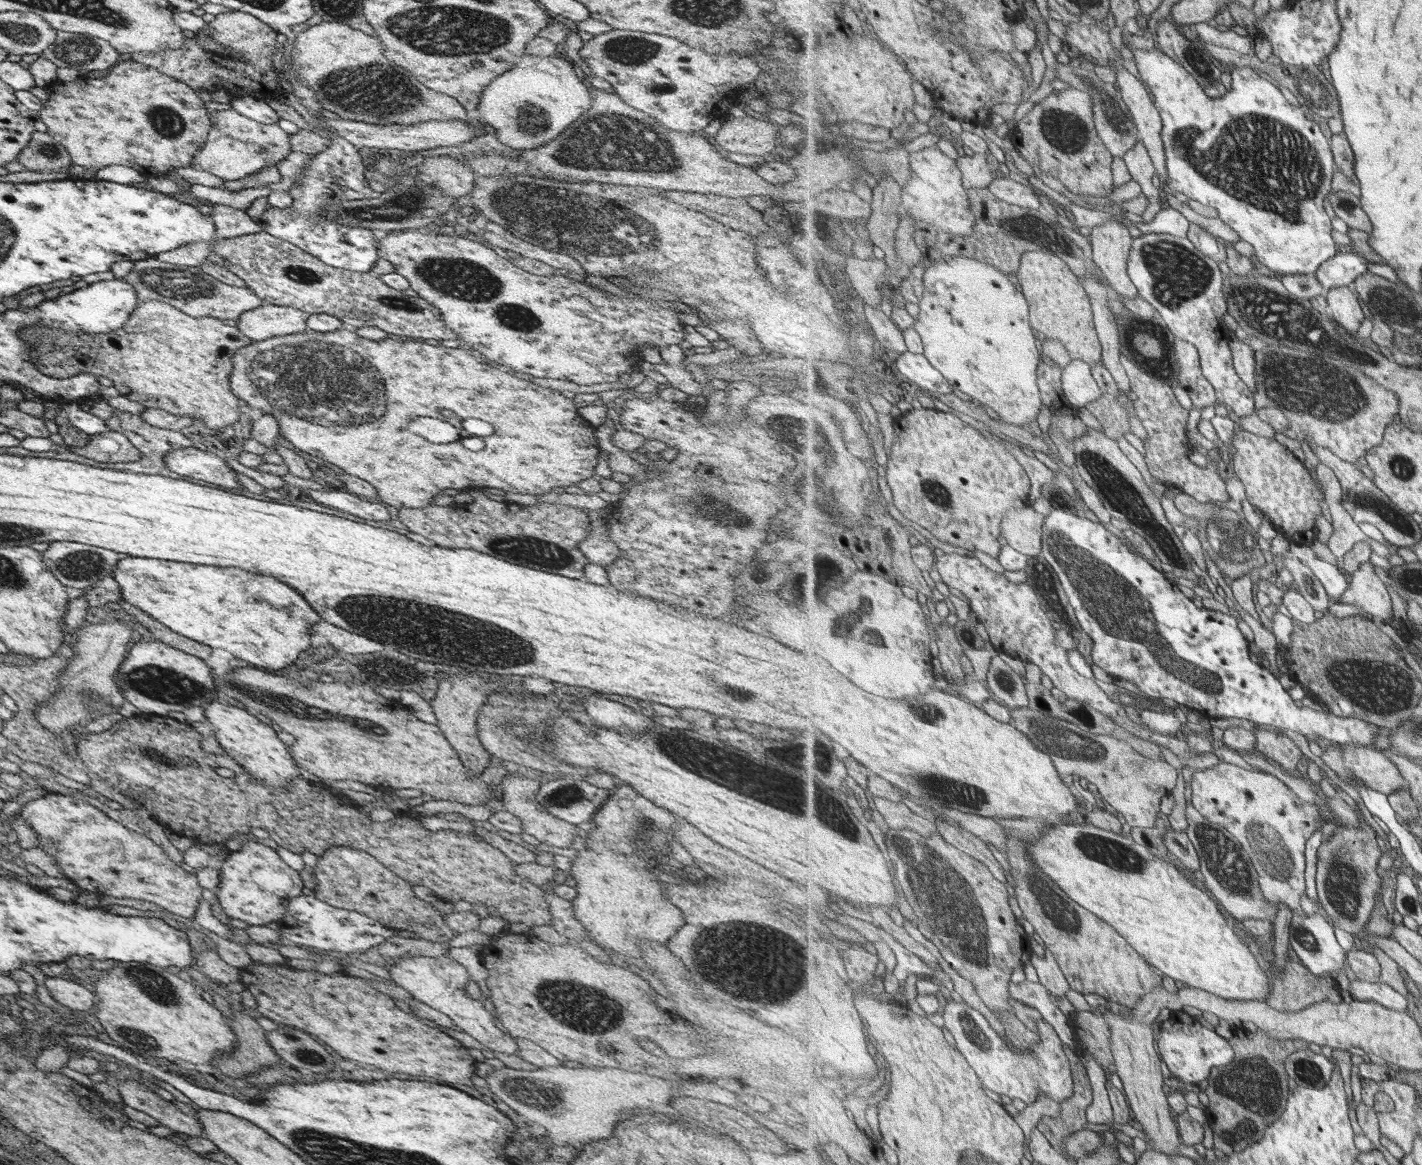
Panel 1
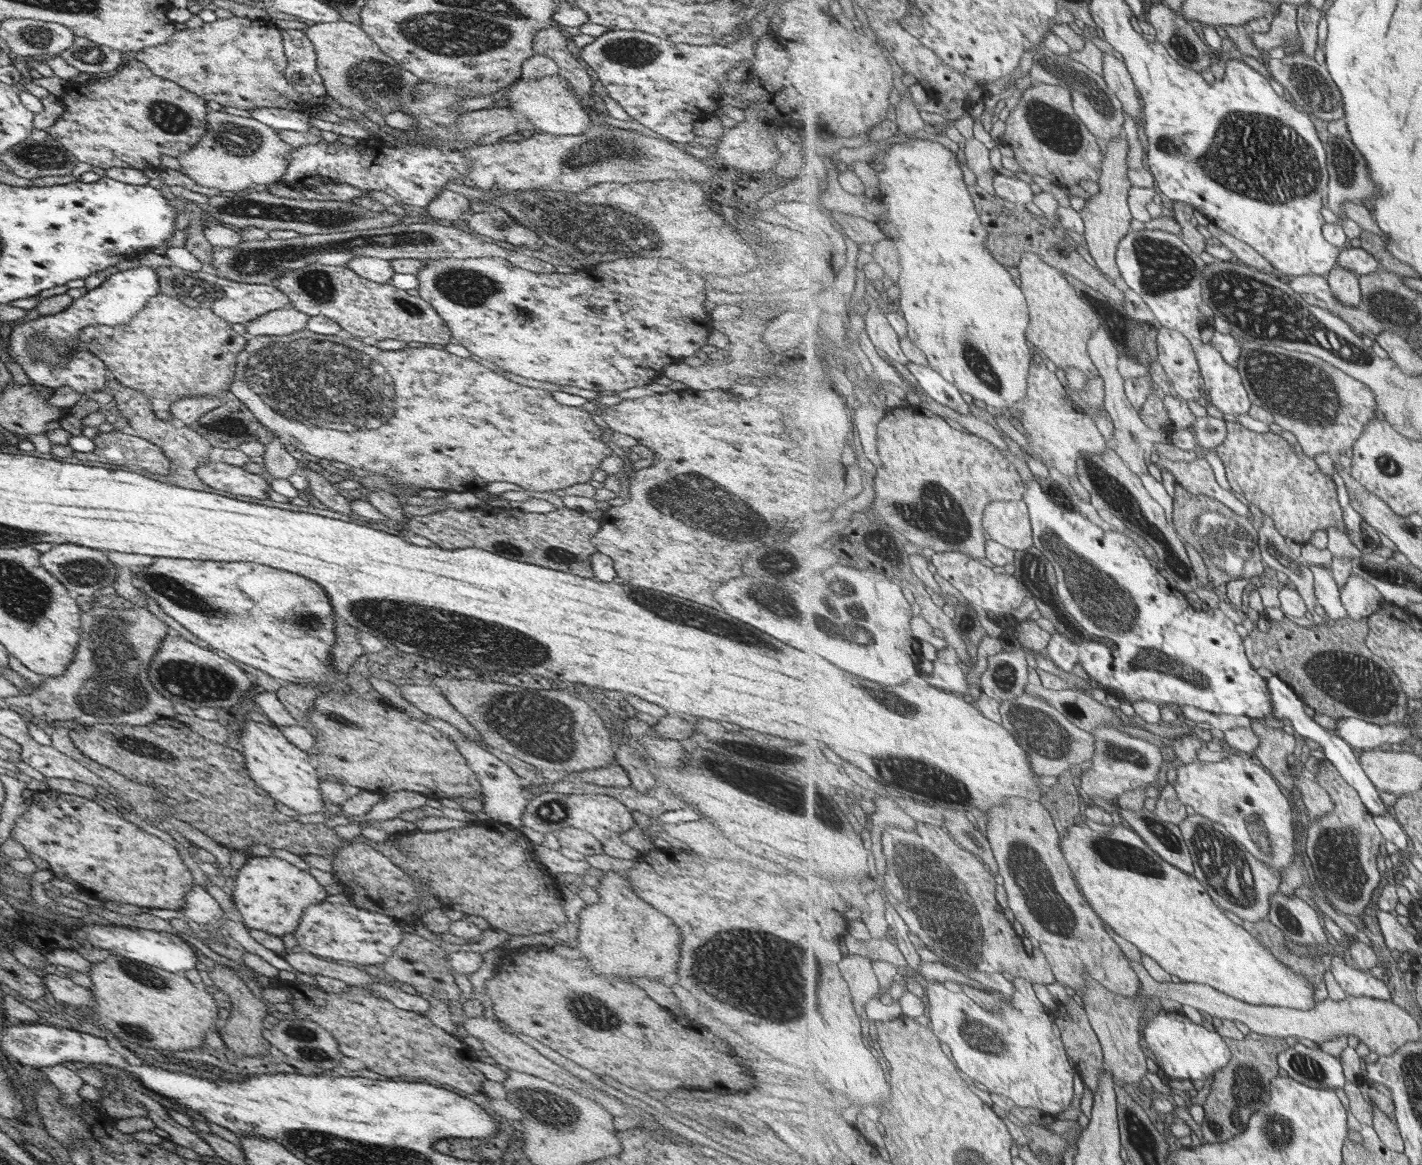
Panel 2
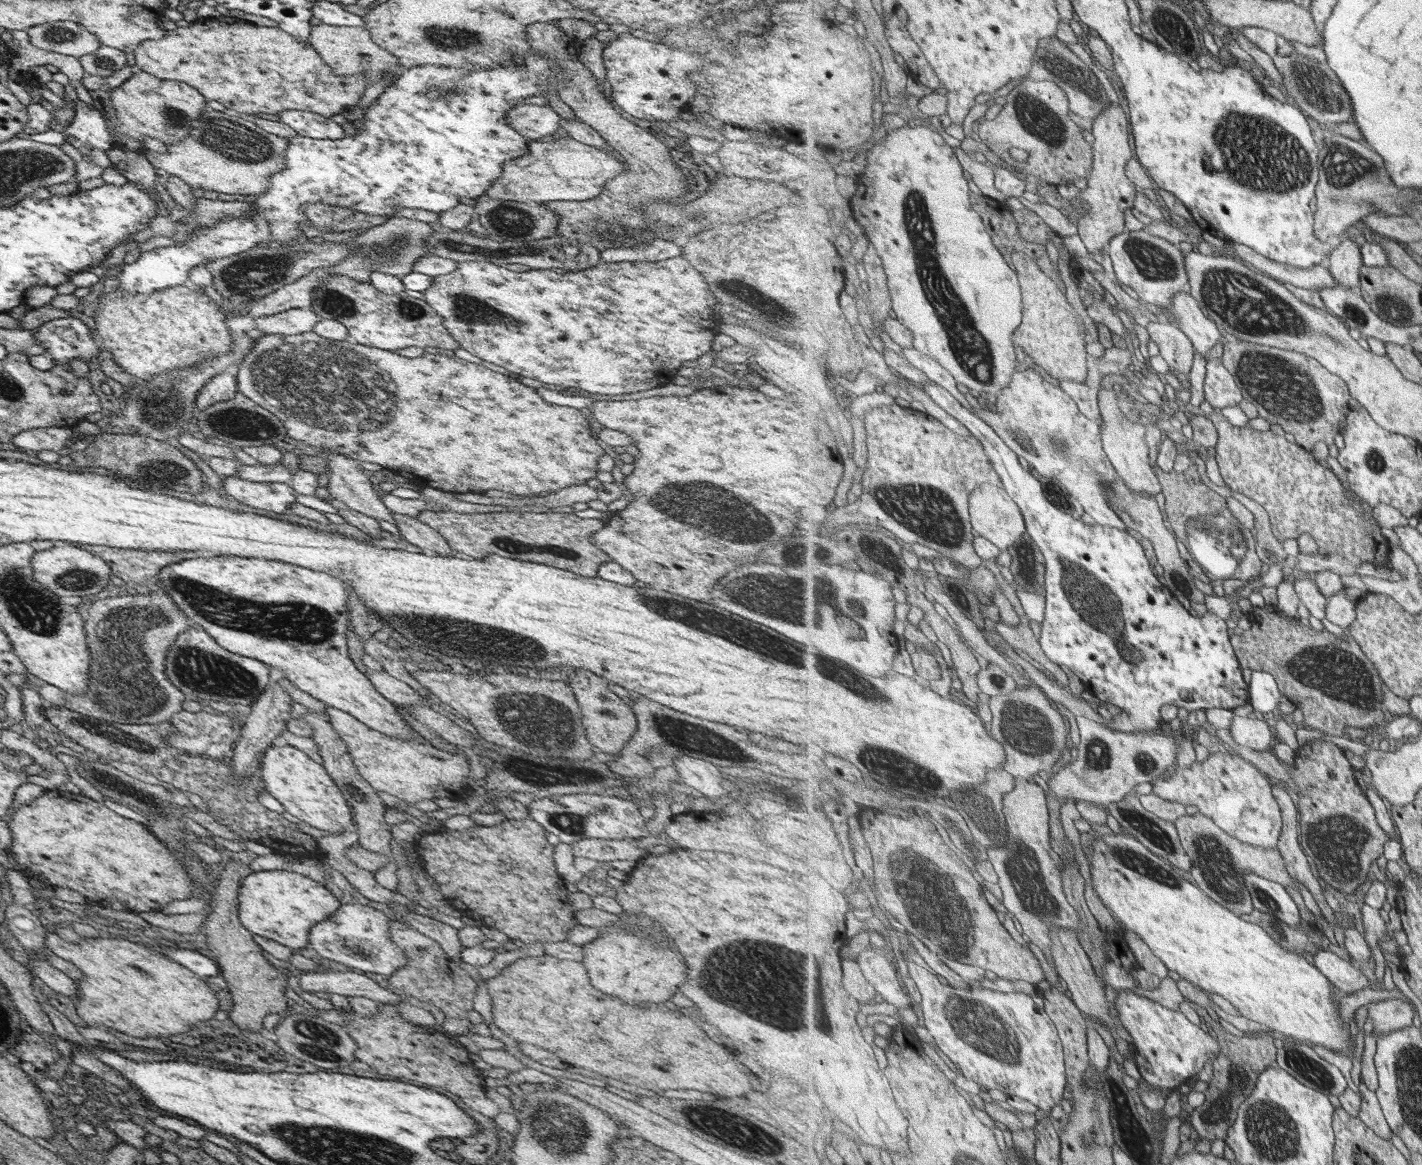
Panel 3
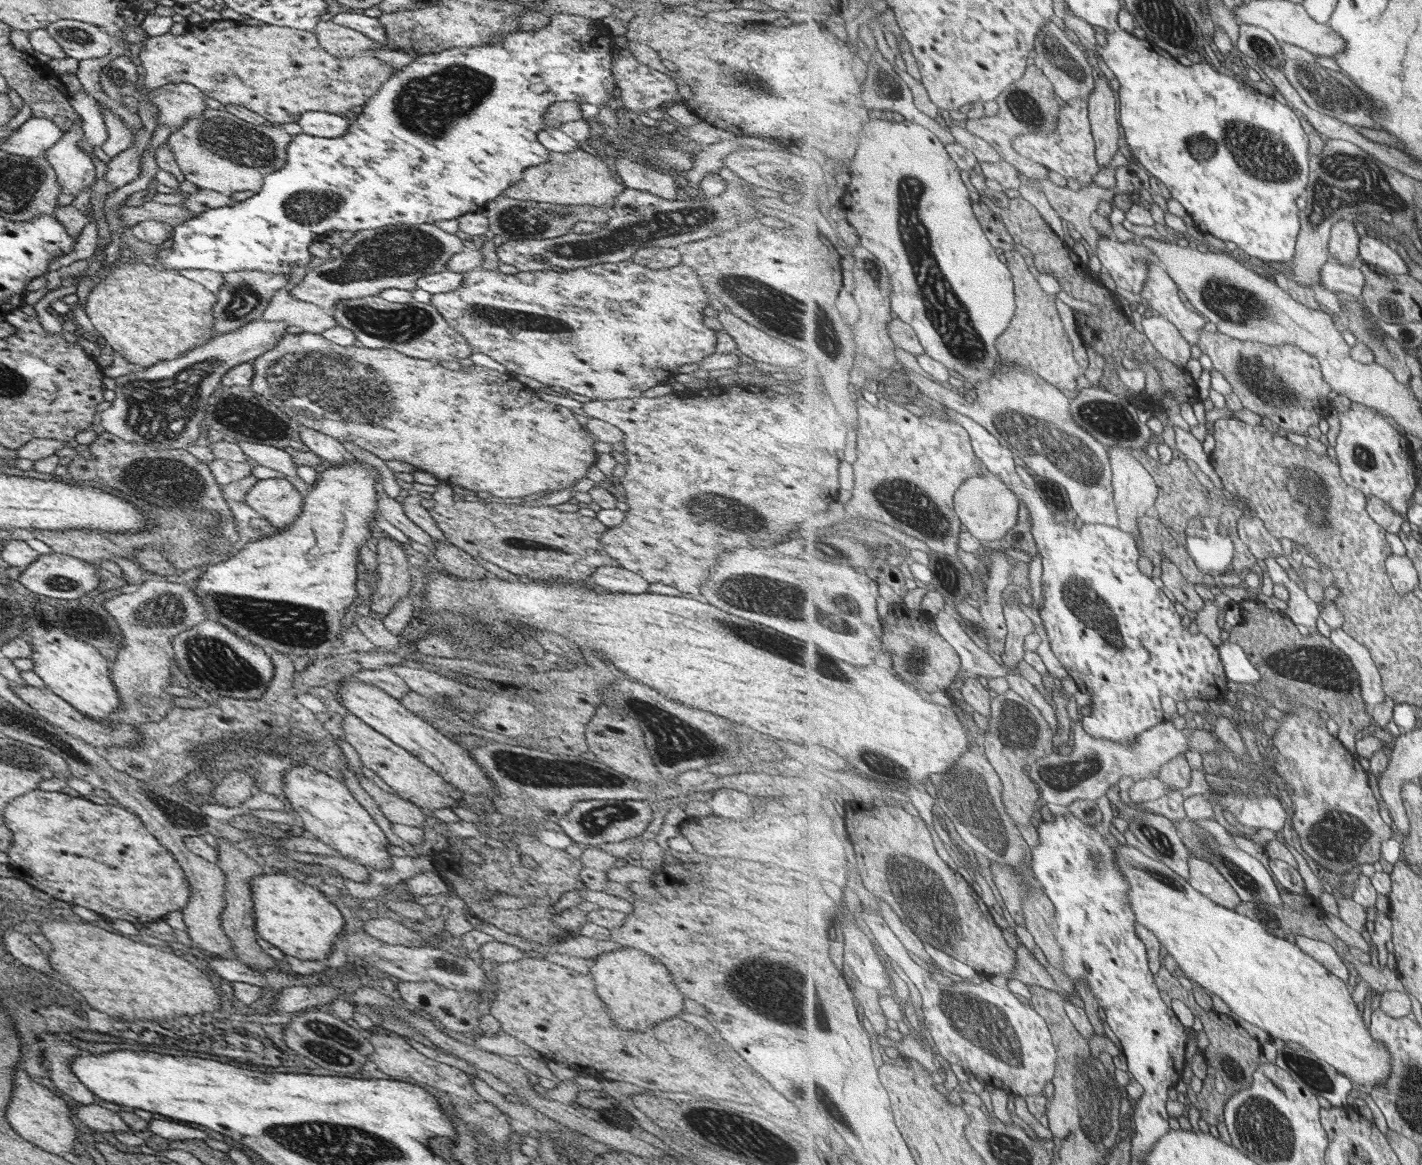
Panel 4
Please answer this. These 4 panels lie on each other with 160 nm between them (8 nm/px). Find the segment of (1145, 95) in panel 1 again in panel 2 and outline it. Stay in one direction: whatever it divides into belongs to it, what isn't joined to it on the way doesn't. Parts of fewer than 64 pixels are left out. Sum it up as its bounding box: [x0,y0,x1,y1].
[1103,52,1145,131]

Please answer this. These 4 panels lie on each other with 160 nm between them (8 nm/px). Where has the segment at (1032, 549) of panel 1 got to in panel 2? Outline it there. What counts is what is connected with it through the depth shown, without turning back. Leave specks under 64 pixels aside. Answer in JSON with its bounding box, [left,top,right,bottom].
[983,499,1034,551]

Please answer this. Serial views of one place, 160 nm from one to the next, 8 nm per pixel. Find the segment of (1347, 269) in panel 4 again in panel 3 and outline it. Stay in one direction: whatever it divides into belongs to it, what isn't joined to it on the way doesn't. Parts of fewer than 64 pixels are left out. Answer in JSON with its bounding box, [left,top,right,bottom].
[1226,240,1341,290]

